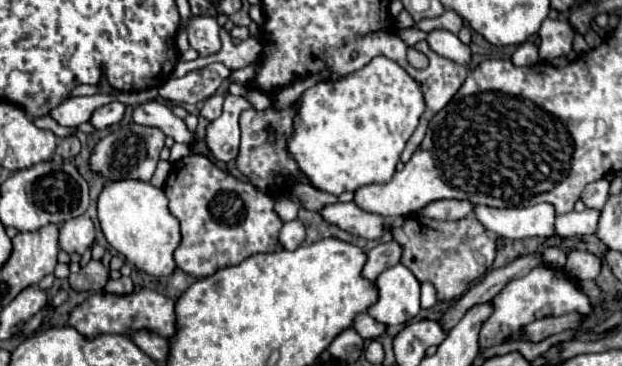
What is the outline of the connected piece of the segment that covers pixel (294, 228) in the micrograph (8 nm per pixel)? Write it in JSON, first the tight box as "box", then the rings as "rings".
{"box":[279,219,305,251],"rings":[[[299,219],[283,223],[281,233],[279,233],[279,241],[281,241],[281,245],[283,245],[285,249],[289,249],[289,251],[297,249],[297,247],[303,245],[303,241],[305,241],[305,225],[303,225]]]}

